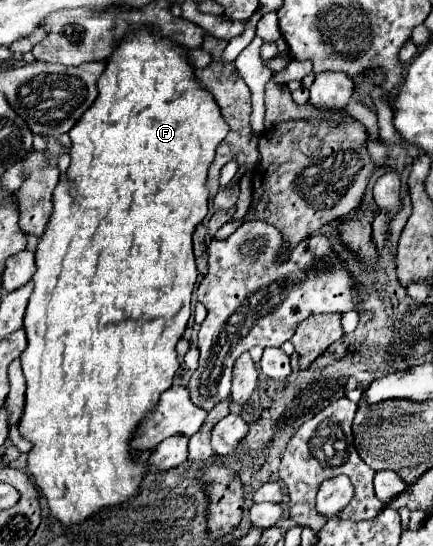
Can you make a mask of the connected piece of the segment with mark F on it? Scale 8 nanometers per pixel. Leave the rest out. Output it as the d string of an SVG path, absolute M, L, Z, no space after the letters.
M140 28L128 32L124 40L120 40L118 48L114 48L114 52L108 56L106 68L98 78L98 98L68 132L72 140L72 162L68 166L68 172L54 188L54 214L48 222L46 236L40 238L36 248L36 286L24 316L28 348L22 354L22 370L28 382L28 390L24 416L18 426L20 434L34 444L34 448L28 452L28 468L48 500L52 516L58 518L62 524L78 524L108 504L124 502L140 486L140 478L144 476L144 468L148 466L150 454L146 454L144 458L140 456L138 460L138 456L134 456L132 448L128 446L138 424L152 412L160 394L172 386L174 374L180 368L176 360L176 344L182 338L190 318L190 296L198 276L192 252L192 234L208 214L208 166L216 156L216 146L224 140L228 130L230 128L224 122L214 96L204 90L204 86L196 80L194 66L188 60L188 50L176 44L174 40L162 38L154 28Z

